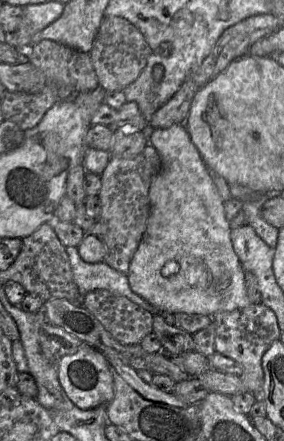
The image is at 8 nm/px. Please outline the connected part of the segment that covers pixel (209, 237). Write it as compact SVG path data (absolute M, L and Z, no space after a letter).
M147 124L145 133L148 136L150 143L157 149L161 157L162 167L152 182L149 190L150 215L147 221L146 231L131 260L127 274L129 285L132 291L150 303L160 313L167 312L173 315L176 313L191 313L213 316L215 313L220 311L234 311L250 306L251 302L248 298L247 290L245 287L244 270L238 260L236 253L233 250L231 242L231 227L230 223L226 219L223 200L217 187L214 184L211 171L206 166L199 150L192 142L185 125L174 124L165 129L152 129Z

